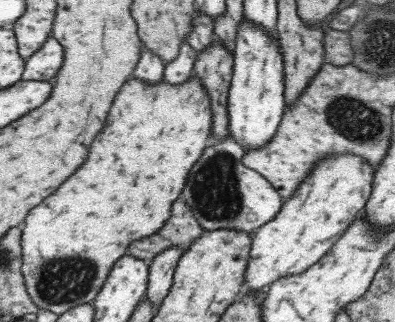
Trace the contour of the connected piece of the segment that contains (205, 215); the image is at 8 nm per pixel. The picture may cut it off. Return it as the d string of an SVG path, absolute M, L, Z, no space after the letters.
M233 135L217 139L205 146L201 159L197 159L193 169L180 191L180 199L185 202L193 217L203 230L235 229L253 234L257 227L271 221L281 209L282 197L269 182L256 171L241 162L244 150L233 141Z

